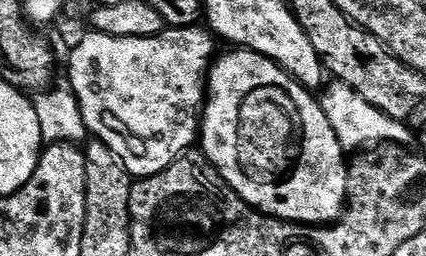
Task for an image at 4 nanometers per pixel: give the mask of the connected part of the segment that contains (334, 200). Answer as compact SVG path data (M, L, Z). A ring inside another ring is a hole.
M242 47L227 52L231 53L216 56L207 75L207 96L201 118L202 156L219 172L225 185L260 213L283 221L297 221L300 225L329 225L338 221L347 204L349 161L343 158L345 151L337 143L329 119L325 119L320 98L265 55ZM262 89L271 89L267 109L247 109L243 113L243 104Z

